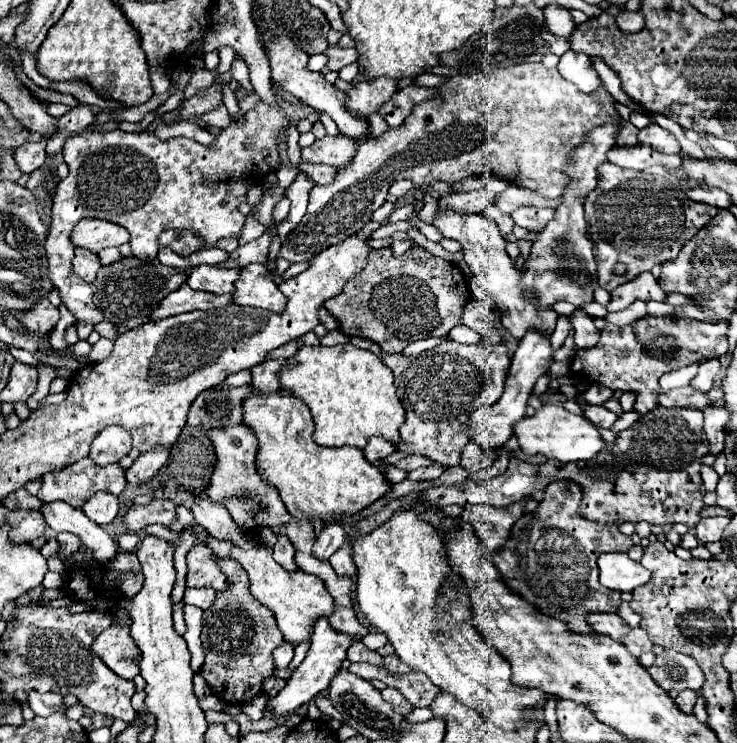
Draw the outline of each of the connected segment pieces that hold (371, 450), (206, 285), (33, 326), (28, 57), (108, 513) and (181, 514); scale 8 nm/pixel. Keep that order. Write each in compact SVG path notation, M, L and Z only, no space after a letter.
M372 440L372 442L368 442L366 444L366 448L364 448L364 456L366 456L366 460L370 462L370 464L374 464L374 466L378 466L380 470L384 470L382 474L386 474L386 458L394 452L396 448L392 448L392 444L388 444L386 440Z
M200 264L190 270L186 284L194 290L204 290L212 294L234 292L234 282L240 278L240 268L218 268L218 264Z
M46 298L46 300L40 300L40 304L36 304L36 308L32 308L32 312L28 312L28 316L16 316L16 318L32 332L50 334L60 320L60 312Z
M17 48L18 54L22 59L22 67L25 74L38 86L43 88L51 88L54 86L53 82L50 82L47 78L44 78L36 70L36 60L35 57L28 51L21 48Z
M96 492L86 500L82 510L96 524L110 524L118 514L118 498L110 492Z
M178 506L178 508L176 508L176 524L172 524L170 530L182 532L182 528L184 528L184 526L190 526L190 524L194 524L192 512L190 512L186 506Z

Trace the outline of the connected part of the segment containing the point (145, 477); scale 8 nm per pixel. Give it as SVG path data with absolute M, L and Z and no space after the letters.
M164 450L140 454L136 458L136 462L126 470L126 480L130 484L144 484L144 482L148 482L160 470L160 466L166 462L166 458L168 458L168 452L164 452Z

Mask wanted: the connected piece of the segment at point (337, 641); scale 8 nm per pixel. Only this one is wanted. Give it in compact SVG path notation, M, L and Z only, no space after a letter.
M316 620L314 624L314 634L310 640L310 650L304 658L304 662L294 670L294 674L290 676L290 680L286 682L286 686L268 702L268 712L272 714L272 720L278 720L282 716L294 714L302 704L310 702L318 692L326 690L330 686L330 680L336 676L336 672L340 670L344 658L346 658L346 650L352 646L352 638L338 634L330 628L328 620Z

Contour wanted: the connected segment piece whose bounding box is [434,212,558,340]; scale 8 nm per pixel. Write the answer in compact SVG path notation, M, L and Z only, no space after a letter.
M436 212L434 226L452 240L458 240L462 244L464 260L470 266L476 282L480 288L486 288L486 294L490 294L496 302L496 306L502 312L502 326L520 340L528 328L540 328L542 332L552 332L556 326L558 314L552 308L540 306L540 296L536 296L534 288L526 288L522 284L524 272L516 268L506 254L506 240L502 238L498 224L494 220L488 220L484 214L446 214Z

